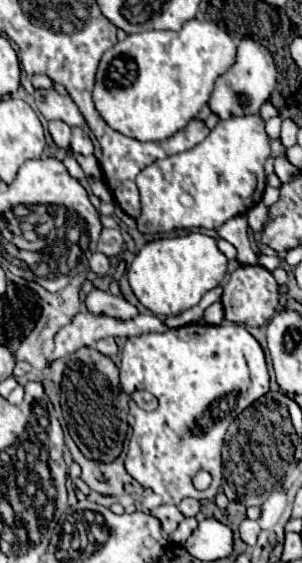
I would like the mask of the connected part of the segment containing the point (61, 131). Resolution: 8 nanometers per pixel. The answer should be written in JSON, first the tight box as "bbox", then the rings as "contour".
{"bbox":[48,120,70,152],"contour":[[[52,120],[50,126],[48,126],[50,134],[52,134],[52,140],[70,152],[70,126],[66,122],[60,122],[60,120]]]}

